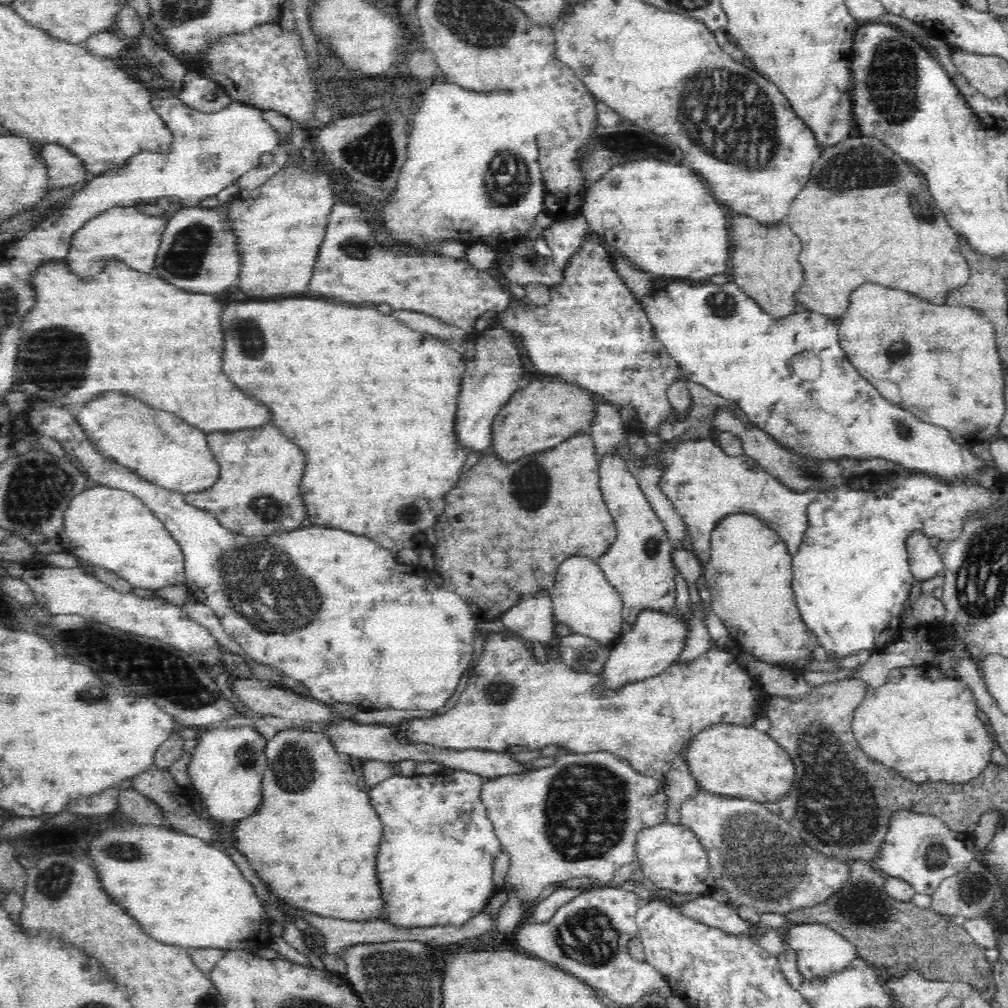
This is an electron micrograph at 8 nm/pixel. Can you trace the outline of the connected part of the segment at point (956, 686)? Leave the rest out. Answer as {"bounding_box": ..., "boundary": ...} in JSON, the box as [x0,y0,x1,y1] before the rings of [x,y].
{"bounding_box":[851,665,994,783],"boundary":[[[934,665],[896,667],[887,682],[870,687],[851,717],[862,751],[916,783],[968,782],[992,760],[994,743],[977,716],[976,698],[959,678],[940,678]]]}

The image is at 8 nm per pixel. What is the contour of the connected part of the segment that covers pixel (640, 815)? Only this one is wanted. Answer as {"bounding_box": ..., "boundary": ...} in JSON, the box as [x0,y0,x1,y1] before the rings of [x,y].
{"bounding_box":[480,752,667,903],"boundary":[[[606,752],[568,754],[546,767],[486,780],[480,798],[500,840],[500,850],[510,856],[505,884],[521,903],[538,898],[550,884],[572,878],[591,878],[595,888],[608,886],[616,870],[637,860],[635,842],[639,830],[667,821],[663,780],[638,774],[627,762]]]}

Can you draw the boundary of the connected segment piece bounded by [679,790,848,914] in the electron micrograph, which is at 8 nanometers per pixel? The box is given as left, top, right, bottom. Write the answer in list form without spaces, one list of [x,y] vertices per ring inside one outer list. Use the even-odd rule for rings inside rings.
[[[700,790],[682,803],[679,824],[695,834],[708,856],[716,888],[723,888],[728,892],[730,896],[728,902],[735,908],[744,905],[755,908],[760,914],[764,912],[786,914],[824,902],[848,878],[845,862],[826,858],[817,850],[810,848],[789,822],[783,820],[780,815],[772,814],[763,803]]]

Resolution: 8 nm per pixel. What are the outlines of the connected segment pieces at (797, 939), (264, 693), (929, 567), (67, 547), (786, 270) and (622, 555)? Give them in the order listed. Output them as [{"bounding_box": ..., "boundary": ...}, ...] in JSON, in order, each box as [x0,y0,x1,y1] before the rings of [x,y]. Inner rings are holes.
[{"bounding_box":[785,924,857,978],"boundary":[[[799,924],[788,930],[785,937],[786,946],[796,954],[798,970],[806,978],[826,978],[830,974],[842,972],[857,958],[856,947],[840,933],[822,924]]]},{"bounding_box":[230,676,341,725],"boundary":[[[254,676],[253,678],[236,678],[236,680],[232,680],[230,690],[232,690],[232,695],[241,700],[244,706],[262,716],[286,718],[294,722],[310,721],[311,723],[320,723],[320,725],[325,725],[326,722],[341,717],[331,706],[319,703],[306,696],[303,697],[294,691],[291,684],[278,687],[271,680],[261,680]]]},{"bounding_box":[907,536,944,582],"boundary":[[[910,536],[908,538],[907,554],[909,555],[910,568],[915,580],[926,582],[936,578],[944,570],[944,563],[936,547],[930,545],[926,536]]]},{"bounding_box":[57,484,184,590],"boundary":[[[90,484],[88,490],[76,494],[62,513],[63,527],[57,537],[66,552],[78,556],[83,565],[106,568],[127,580],[134,588],[160,590],[165,586],[184,582],[183,554],[168,534],[164,523],[152,514],[140,498],[126,490],[116,490],[108,485]]]},{"bounding_box":[732,214,802,317],"boundary":[[[734,214],[732,218],[732,240],[738,240],[732,258],[732,280],[742,292],[750,295],[765,311],[774,317],[794,313],[802,309],[795,302],[794,293],[802,280],[802,268],[798,264],[800,238],[790,230],[784,219],[776,223],[764,223],[746,214]]]},{"bounding_box":[595,454,677,625],"boundary":[[[606,454],[599,463],[599,485],[617,536],[614,544],[595,560],[623,600],[622,618],[633,625],[644,610],[670,614],[675,610],[677,586],[673,548],[664,525],[654,512],[636,477],[624,467],[619,454]]]}]

